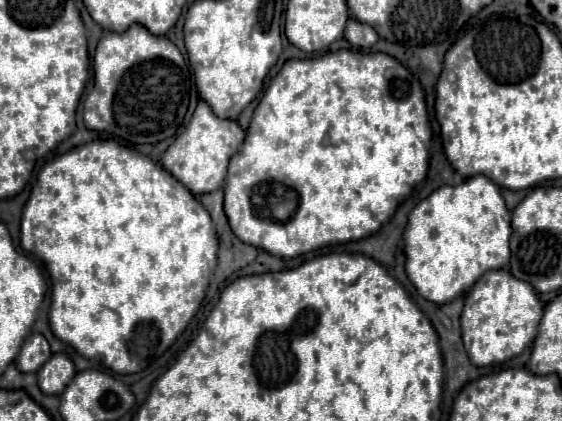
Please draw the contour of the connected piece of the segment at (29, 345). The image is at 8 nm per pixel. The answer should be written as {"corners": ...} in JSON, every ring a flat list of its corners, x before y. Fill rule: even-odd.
{"corners":[[32,333,26,343,22,345,22,351,16,357,16,365,22,373,34,373,34,369,40,369,42,363,46,363,46,359,50,359,52,351,48,341,44,339,44,335,40,333]]}

